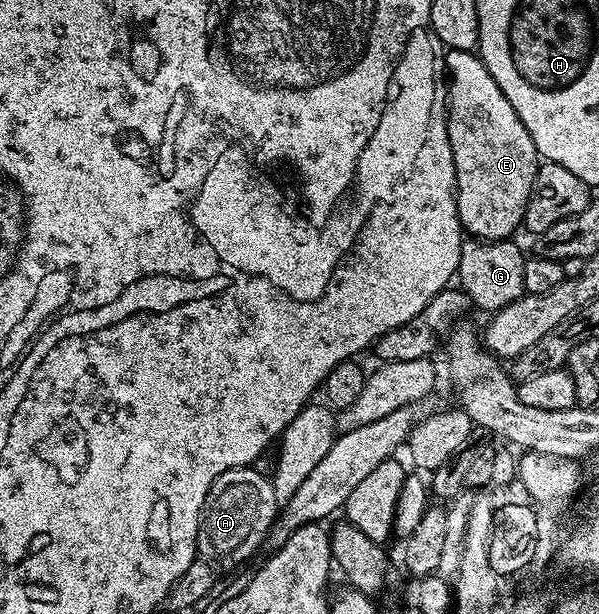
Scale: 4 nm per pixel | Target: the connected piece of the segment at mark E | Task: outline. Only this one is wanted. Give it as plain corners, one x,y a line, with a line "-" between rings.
450,49
444,54
447,81
449,77
449,97
447,93
447,120
451,155
455,159
457,172
457,214
461,228
470,238
482,241
504,241
514,236
513,232
522,228
525,219
527,199
535,183
539,154
527,127
515,115
515,107
507,103
507,95
499,91
499,83
491,79
491,71
473,51

